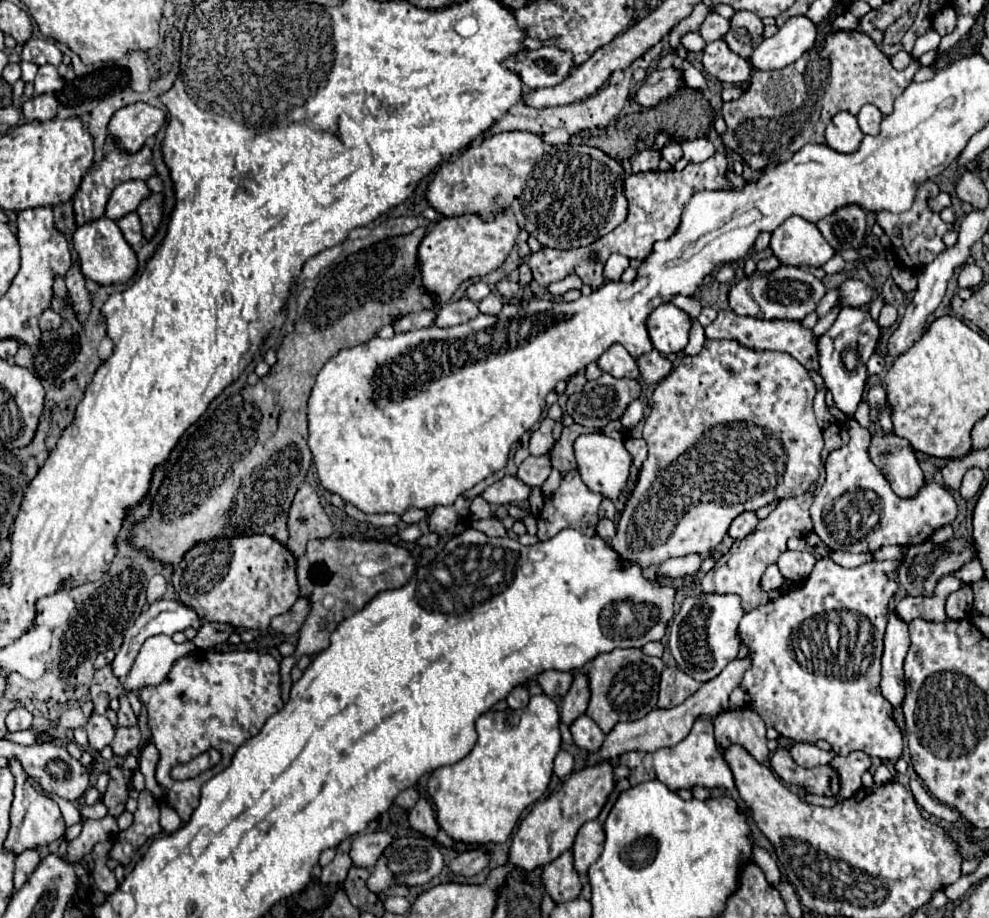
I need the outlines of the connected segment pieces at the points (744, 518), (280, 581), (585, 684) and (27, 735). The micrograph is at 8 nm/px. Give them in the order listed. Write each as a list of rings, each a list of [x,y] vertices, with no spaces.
[[[745,511],[745,513],[741,513],[739,517],[733,519],[733,523],[731,523],[731,527],[729,527],[729,537],[733,537],[733,539],[743,539],[743,537],[747,537],[747,535],[755,529],[757,523],[759,523],[757,515]]]
[[[251,535],[233,537],[223,541],[209,541],[195,545],[185,553],[183,561],[173,571],[173,587],[179,599],[191,607],[199,617],[215,623],[227,623],[235,629],[267,629],[275,615],[287,613],[299,597],[299,585],[295,575],[295,557],[273,537]]]
[[[577,673],[573,679],[571,689],[567,691],[567,695],[563,697],[561,703],[561,721],[571,725],[579,715],[583,715],[587,711],[589,705],[589,679],[585,673]]]
[[[27,729],[27,731],[19,731],[19,733],[5,733],[7,741],[13,741],[13,743],[21,743],[21,745],[33,745],[35,743],[35,731]]]

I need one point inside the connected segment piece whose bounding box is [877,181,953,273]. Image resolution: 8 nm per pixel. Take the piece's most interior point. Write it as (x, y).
(917, 235)

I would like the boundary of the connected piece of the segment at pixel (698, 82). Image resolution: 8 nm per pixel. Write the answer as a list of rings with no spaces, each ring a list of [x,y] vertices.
[[[683,61],[681,63],[681,75],[683,75],[683,81],[687,87],[693,87],[693,89],[705,89],[707,83],[705,83],[705,77],[699,69],[695,69],[689,61]]]

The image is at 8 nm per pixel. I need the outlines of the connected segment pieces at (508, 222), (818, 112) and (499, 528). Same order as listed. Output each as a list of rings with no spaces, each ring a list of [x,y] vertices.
[[[507,211],[499,213],[491,223],[475,215],[441,219],[425,233],[419,245],[417,263],[421,271],[421,291],[431,293],[437,303],[447,303],[463,281],[495,271],[513,249],[519,231],[515,217]]]
[[[837,31],[829,33],[821,51],[807,51],[795,63],[775,69],[775,71],[755,71],[747,91],[737,99],[723,105],[723,119],[727,123],[727,133],[721,137],[723,143],[739,153],[749,165],[749,155],[759,155],[765,161],[787,161],[807,143],[825,143],[825,127],[831,117],[839,111],[851,111],[853,115],[865,103],[879,107],[883,115],[889,115],[893,101],[911,85],[913,75],[921,69],[919,61],[913,61],[903,73],[895,71],[889,57],[859,31]]]
[[[487,517],[487,519],[479,519],[479,521],[471,521],[471,527],[477,531],[483,531],[487,537],[507,537],[507,529],[503,527],[503,523],[495,517]]]

